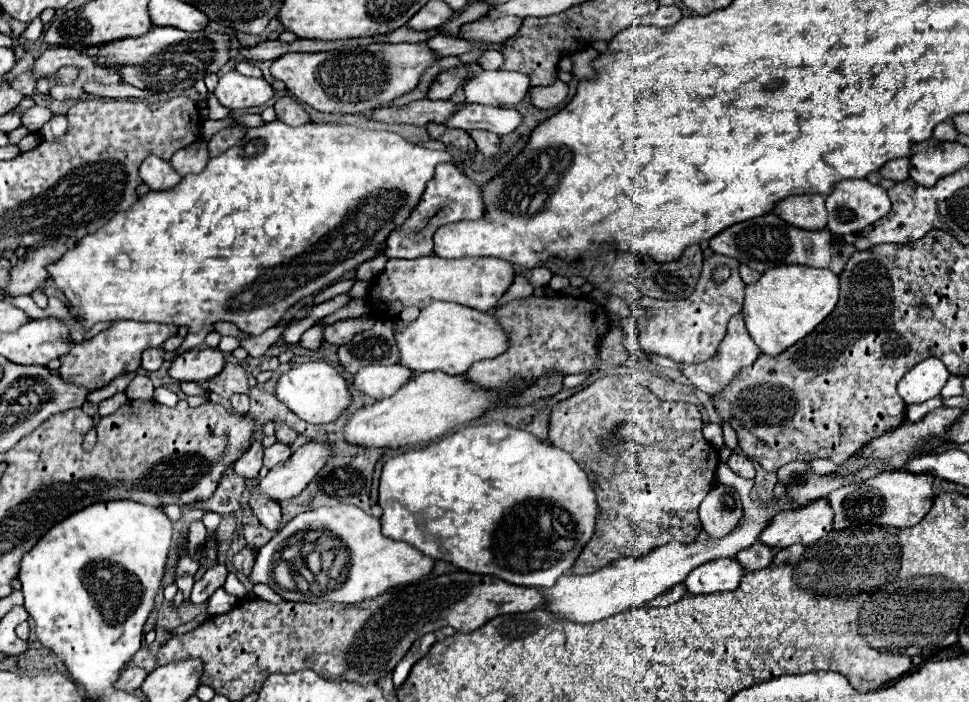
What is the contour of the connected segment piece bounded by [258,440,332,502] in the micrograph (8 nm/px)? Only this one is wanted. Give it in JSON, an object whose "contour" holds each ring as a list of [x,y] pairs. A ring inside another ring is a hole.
{"contour":[[[308,440],[286,462],[276,464],[258,486],[262,492],[266,492],[266,496],[278,502],[294,498],[312,482],[330,456],[332,446],[328,442]]]}

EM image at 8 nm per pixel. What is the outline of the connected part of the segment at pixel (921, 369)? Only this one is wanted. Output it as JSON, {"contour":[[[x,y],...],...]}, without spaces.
{"contour":[[[938,358],[922,360],[898,382],[898,394],[906,404],[920,404],[940,394],[950,372]]]}

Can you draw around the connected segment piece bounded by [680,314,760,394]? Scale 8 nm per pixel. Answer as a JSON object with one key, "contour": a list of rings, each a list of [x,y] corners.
{"contour":[[[736,314],[736,316],[728,322],[728,332],[726,332],[724,340],[720,342],[718,352],[716,352],[712,358],[708,358],[706,362],[700,362],[700,364],[680,364],[680,372],[682,372],[682,374],[692,382],[692,386],[696,386],[698,390],[708,392],[708,394],[718,394],[744,366],[754,364],[754,360],[758,358],[758,354],[760,354],[760,348],[758,348],[758,346],[754,344],[754,340],[750,338],[742,314]]]}

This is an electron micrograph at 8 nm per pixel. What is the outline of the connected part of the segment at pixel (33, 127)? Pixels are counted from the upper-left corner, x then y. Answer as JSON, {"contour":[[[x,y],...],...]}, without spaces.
{"contour":[[[32,106],[26,112],[22,112],[22,124],[30,130],[30,132],[38,132],[42,128],[42,124],[46,120],[50,120],[52,112],[44,106]]]}

